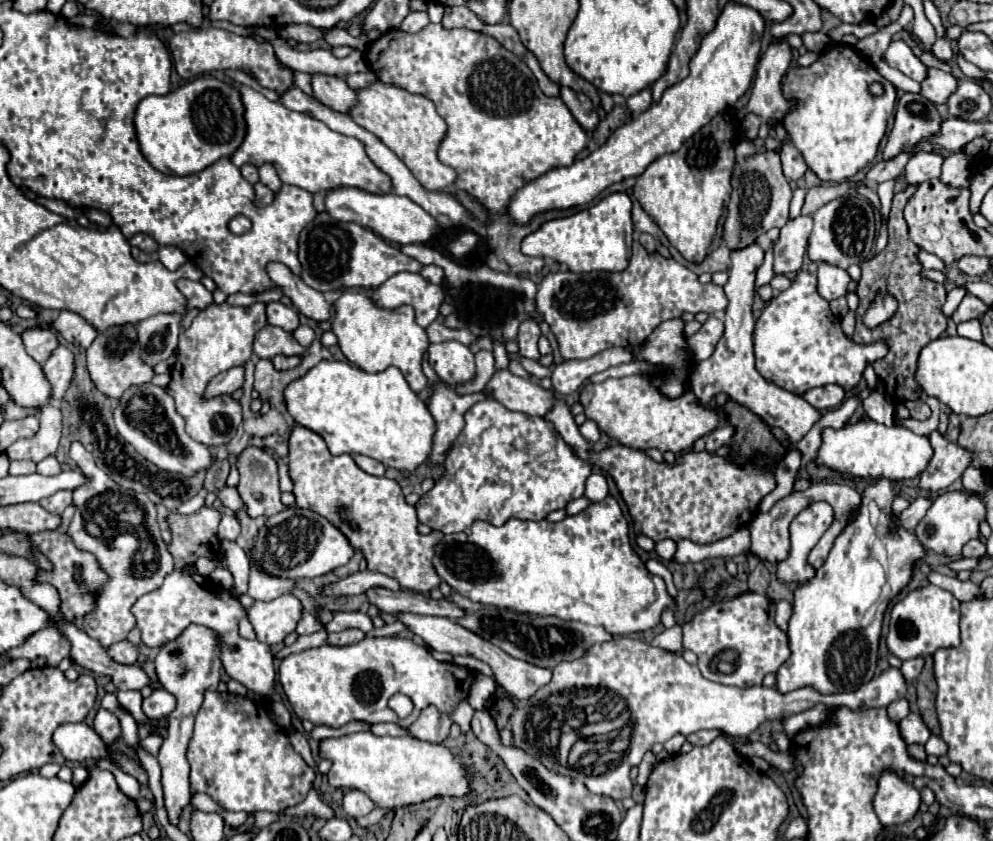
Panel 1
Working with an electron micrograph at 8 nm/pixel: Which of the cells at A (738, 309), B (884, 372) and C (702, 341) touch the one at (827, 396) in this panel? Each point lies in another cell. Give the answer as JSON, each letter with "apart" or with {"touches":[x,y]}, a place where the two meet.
{"A":{"touches":[811,404]},"B":"apart","C":"apart"}

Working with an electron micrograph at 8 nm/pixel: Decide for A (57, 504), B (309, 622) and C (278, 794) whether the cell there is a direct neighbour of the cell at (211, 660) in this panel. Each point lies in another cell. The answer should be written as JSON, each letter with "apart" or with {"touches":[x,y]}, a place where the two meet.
{"A":"apart","B":"apart","C":{"touches":[191,738]}}

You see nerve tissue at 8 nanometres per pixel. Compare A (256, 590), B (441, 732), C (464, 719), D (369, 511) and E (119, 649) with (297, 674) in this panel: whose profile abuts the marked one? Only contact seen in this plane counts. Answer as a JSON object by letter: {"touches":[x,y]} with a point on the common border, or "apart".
{"A":"apart","B":{"touches":[425,708]},"C":{"touches":[457,706]},"D":"apart","E":"apart"}

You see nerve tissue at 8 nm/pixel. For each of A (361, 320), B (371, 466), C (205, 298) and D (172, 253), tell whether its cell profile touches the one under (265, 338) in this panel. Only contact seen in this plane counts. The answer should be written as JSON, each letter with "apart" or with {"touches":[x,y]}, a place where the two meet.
{"A":"apart","B":"apart","C":"apart","D":"apart"}

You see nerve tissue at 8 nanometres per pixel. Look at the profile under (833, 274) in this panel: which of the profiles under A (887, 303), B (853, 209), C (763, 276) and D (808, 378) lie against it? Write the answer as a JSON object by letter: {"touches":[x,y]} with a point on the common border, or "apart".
{"A":"apart","B":{"touches":[833,264]},"C":"apart","D":{"touches":[817,289]}}

